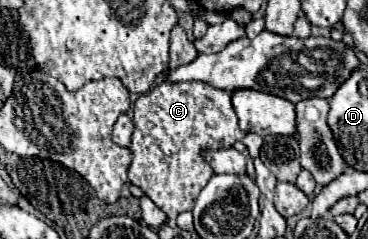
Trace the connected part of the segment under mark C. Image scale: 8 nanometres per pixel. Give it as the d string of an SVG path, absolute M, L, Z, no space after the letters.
M180 82L180 84L160 84L154 86L148 94L142 94L134 102L134 134L132 146L134 152L132 166L128 170L128 180L142 188L142 192L170 218L174 220L180 212L192 210L200 190L208 184L214 176L214 170L208 162L200 156L202 148L228 148L236 140L242 140L242 130L238 128L238 116L232 106L228 104L228 94L222 90L212 88L204 82Z

